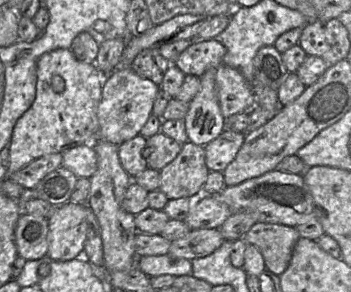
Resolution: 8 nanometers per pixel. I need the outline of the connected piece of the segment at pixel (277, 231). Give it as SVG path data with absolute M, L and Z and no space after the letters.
M262 222L255 223L244 237L247 244L253 244L259 249L266 269L277 276L289 266L299 238L296 227Z

